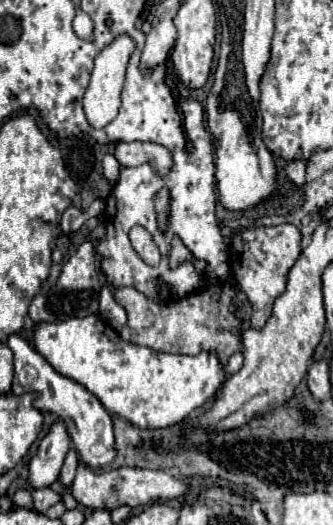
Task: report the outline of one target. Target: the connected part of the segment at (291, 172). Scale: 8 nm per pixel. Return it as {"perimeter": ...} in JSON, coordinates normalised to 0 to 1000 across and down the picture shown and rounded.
{"perimeter":[[[895,301],[895,305],[871,305],[859,309],[859,316],[847,320],[853,324],[853,335],[859,343],[883,354],[883,358],[907,358],[919,350],[919,320],[925,320],[925,309]]]}

